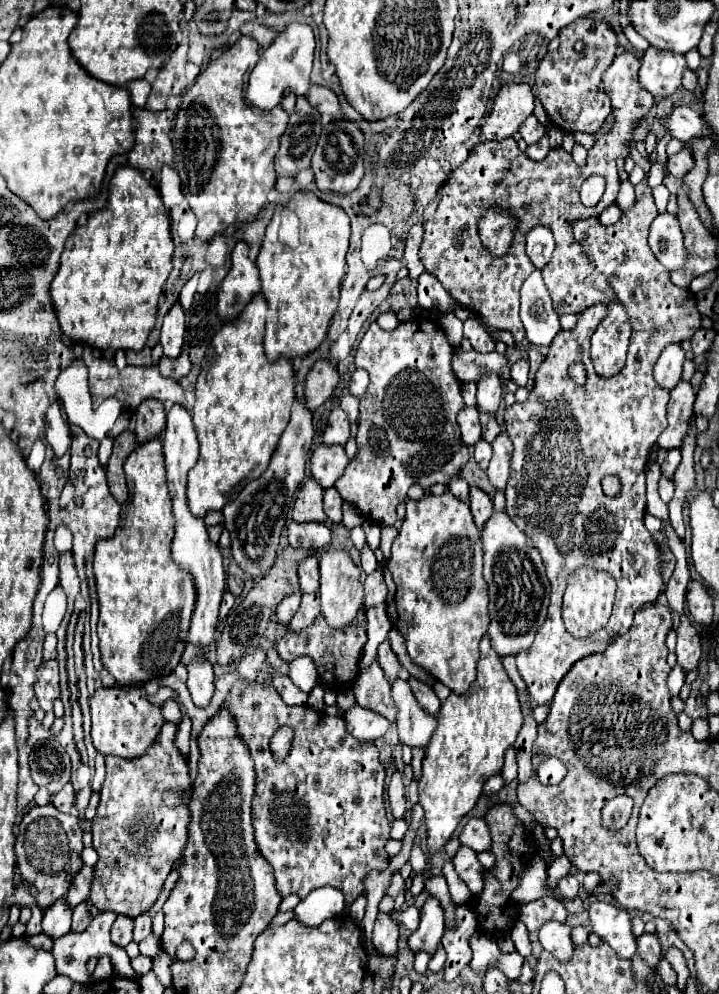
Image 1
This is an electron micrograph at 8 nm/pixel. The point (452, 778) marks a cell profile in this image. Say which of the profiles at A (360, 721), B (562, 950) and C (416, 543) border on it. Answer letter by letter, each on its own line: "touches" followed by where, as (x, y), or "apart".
A: apart
B: apart
C: touches (476, 669)

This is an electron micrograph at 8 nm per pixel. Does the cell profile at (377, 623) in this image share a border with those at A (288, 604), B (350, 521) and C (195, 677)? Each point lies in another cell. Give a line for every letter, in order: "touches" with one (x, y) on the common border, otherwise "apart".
A: apart
B: apart
C: apart

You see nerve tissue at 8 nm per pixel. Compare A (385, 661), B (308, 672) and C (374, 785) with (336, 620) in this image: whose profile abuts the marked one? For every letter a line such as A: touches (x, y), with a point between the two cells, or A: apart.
A: apart
B: apart
C: apart

